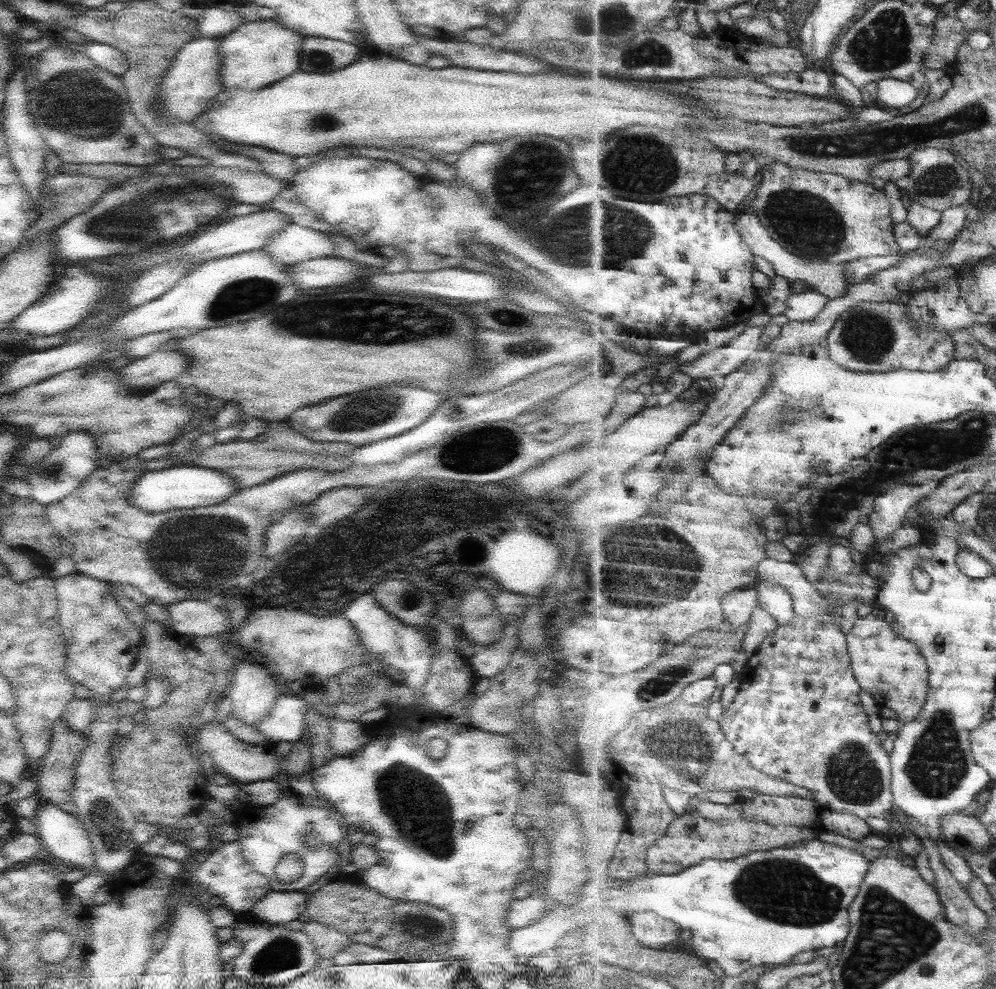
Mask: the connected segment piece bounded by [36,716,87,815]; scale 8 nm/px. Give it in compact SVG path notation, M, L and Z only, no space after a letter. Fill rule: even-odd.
M60 716L60 719L53 723L49 746L46 755L42 758L41 772L39 772L39 778L37 778L37 782L39 782L39 786L36 789L37 796L43 797L45 801L51 801L53 804L59 805L64 812L72 815L75 814L72 795L74 770L86 744L86 735L70 730L66 722L62 720L62 716Z

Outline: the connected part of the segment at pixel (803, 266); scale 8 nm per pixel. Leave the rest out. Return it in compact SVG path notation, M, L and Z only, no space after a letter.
M741 212L741 215L736 218L736 229L741 233L743 240L752 248L752 253L767 260L773 266L776 275L784 276L791 282L804 280L813 290L828 296L830 299L842 297L853 285L846 276L846 264L849 262L813 262L789 252L783 244L771 236L770 230L761 224L760 218L756 214Z

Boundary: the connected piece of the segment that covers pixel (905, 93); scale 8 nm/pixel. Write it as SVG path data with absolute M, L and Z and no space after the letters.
M882 78L876 84L877 90L873 99L877 105L905 108L917 98L918 88L915 88L910 82L896 78Z

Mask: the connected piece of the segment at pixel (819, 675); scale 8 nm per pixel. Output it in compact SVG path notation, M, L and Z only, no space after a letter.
M833 617L823 618L795 618L788 625L779 625L775 632L771 632L768 638L765 638L763 644L756 653L748 660L746 667L739 673L740 687L733 702L721 716L720 725L730 741L735 745L736 751L740 752L753 768L782 778L785 782L791 782L795 786L810 790L812 798L815 799L823 809L830 809L839 813L848 813L864 818L877 817L882 818L891 813L891 808L895 804L892 793L892 761L890 754L883 748L881 738L873 732L870 724L870 716L865 712L859 692L862 688L860 681L857 680L850 652L848 651L848 637L843 634L841 626Z

